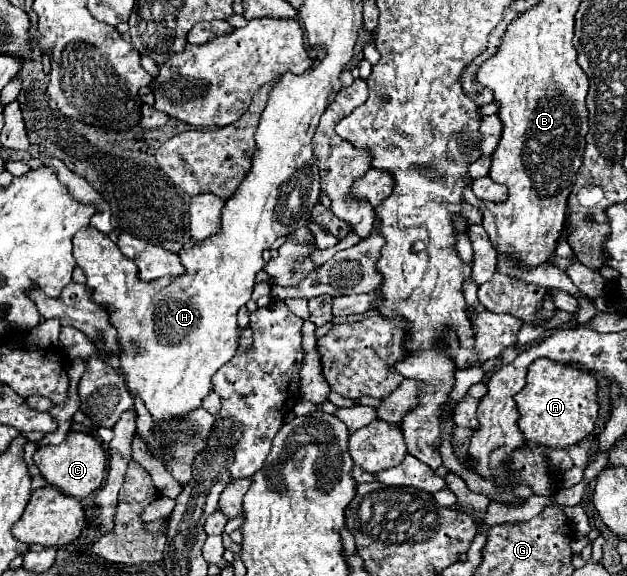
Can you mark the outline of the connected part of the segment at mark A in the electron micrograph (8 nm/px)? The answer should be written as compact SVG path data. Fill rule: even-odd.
M537 359L529 365L527 383L515 395L519 409L519 429L527 441L557 449L571 447L585 439L597 421L597 381L595 377L575 365L563 365L551 359Z

